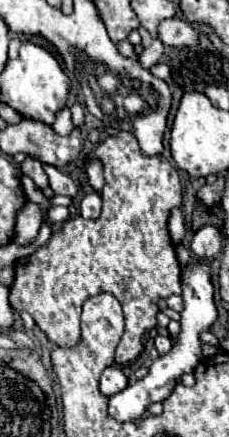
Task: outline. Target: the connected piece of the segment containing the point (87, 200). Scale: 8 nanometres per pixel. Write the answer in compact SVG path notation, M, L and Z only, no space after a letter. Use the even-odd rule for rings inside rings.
M88 193L80 201L80 215L84 219L96 219L96 217L100 217L100 207L102 207L100 193Z

